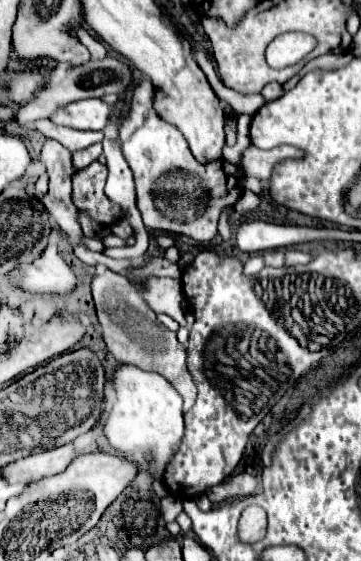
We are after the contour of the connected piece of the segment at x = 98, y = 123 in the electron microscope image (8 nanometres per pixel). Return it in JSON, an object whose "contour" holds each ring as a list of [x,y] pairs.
{"contour":[[[81,99],[57,109],[49,119],[55,125],[65,125],[83,131],[101,131],[113,115],[113,107],[101,99]]]}

